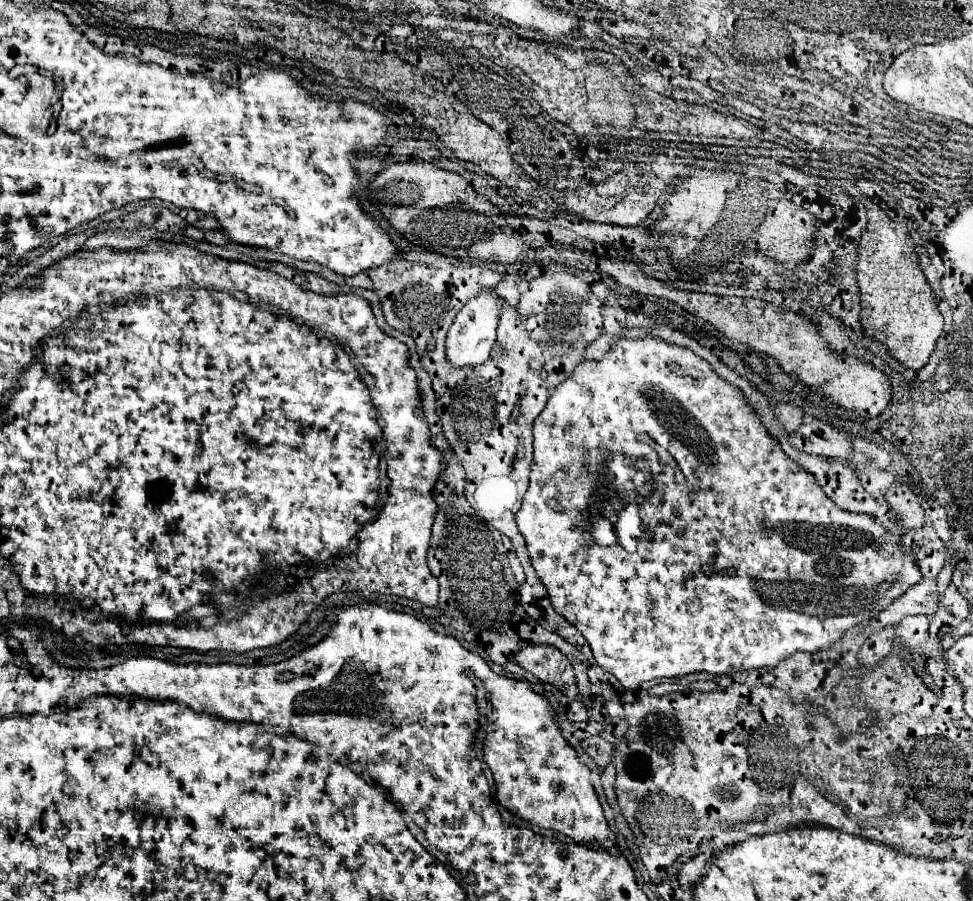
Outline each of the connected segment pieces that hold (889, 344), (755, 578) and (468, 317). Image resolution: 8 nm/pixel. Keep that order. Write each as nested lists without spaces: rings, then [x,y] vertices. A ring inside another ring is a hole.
[[[858,196],[858,198],[864,200],[866,214],[868,214],[868,224],[864,228],[864,234],[866,232],[878,234],[878,236],[866,236],[866,256],[864,256],[864,238],[860,240],[860,258],[858,258],[858,268],[856,268],[856,282],[858,282],[858,288],[860,288],[860,296],[862,296],[862,302],[860,302],[862,332],[864,332],[866,338],[882,342],[886,346],[888,354],[894,356],[906,370],[918,372],[928,362],[928,358],[930,358],[930,354],[936,346],[936,340],[942,334],[942,326],[944,326],[942,316],[940,316],[938,306],[934,302],[932,288],[926,282],[924,272],[918,264],[918,256],[914,252],[914,244],[908,236],[906,224],[890,220],[882,212],[882,208],[878,204],[874,204],[870,198],[866,198],[866,196]]]
[[[648,336],[644,340],[624,338],[604,356],[604,360],[578,364],[570,378],[552,390],[546,408],[534,420],[533,437],[530,488],[522,500],[522,508],[516,514],[516,524],[526,540],[530,564],[536,570],[540,582],[546,586],[554,610],[562,614],[588,640],[596,662],[604,670],[614,674],[618,682],[628,690],[638,690],[642,682],[654,678],[676,678],[692,672],[730,674],[734,670],[772,668],[788,654],[818,652],[838,642],[848,628],[866,626],[872,616],[884,610],[894,598],[902,596],[902,592],[906,592],[912,584],[916,584],[922,578],[918,564],[914,564],[914,556],[910,552],[902,552],[900,548],[900,532],[884,530],[878,518],[874,516],[852,514],[848,510],[838,508],[822,492],[812,474],[808,474],[806,470],[796,466],[796,462],[786,458],[786,454],[778,448],[778,444],[760,424],[756,412],[746,404],[742,392],[738,392],[732,384],[722,380],[708,362],[700,360],[688,348],[668,344],[654,336]],[[674,370],[702,370],[702,374],[698,378],[692,378],[678,376]],[[592,464],[598,464],[598,468],[604,469],[600,478],[609,478],[612,485],[614,484],[615,496],[611,501],[616,501],[612,503],[612,507],[617,518],[622,518],[622,522],[642,524],[646,538],[638,542],[636,552],[628,552],[620,544],[594,544],[590,534],[590,504],[594,496],[592,490],[596,484],[596,474],[588,470],[592,468]]]
[[[492,290],[480,292],[474,296],[454,318],[454,324],[448,330],[446,336],[446,356],[452,368],[464,368],[464,366],[478,366],[484,364],[490,358],[490,350],[496,342],[496,328],[498,328],[498,316],[500,316],[500,304],[504,300],[496,296]]]

